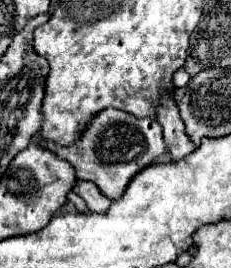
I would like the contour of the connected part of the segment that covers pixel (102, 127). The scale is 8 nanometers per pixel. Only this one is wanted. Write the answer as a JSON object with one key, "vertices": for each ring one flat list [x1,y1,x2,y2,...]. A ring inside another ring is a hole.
{"vertices":[[104,108,102,112,94,114,88,120,82,136,68,146,60,146,54,140,44,140,40,136,34,136,34,142,54,152,58,158,68,160,74,166,76,176,80,180,94,182,102,190,102,194,108,196,110,200,122,196,130,178,142,168,150,166,156,156,166,152,166,146,162,140,162,128,154,118,140,120,118,108]]}

